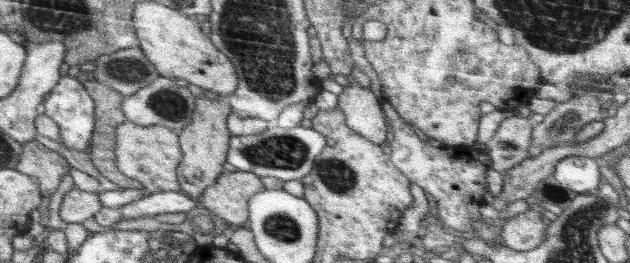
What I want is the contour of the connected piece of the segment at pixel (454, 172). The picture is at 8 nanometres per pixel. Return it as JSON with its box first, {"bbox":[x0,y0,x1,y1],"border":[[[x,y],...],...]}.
{"bbox":[380,101,493,234],"border":[[[381,101],[380,105],[385,123],[392,128],[392,142],[386,144],[390,156],[393,156],[396,167],[414,184],[423,188],[430,201],[438,204],[438,218],[434,220],[442,222],[443,226],[457,234],[459,231],[472,231],[472,220],[483,219],[479,210],[485,207],[484,188],[487,187],[487,172],[492,169],[493,163],[487,151],[473,146],[448,149],[433,142],[422,141],[411,125],[400,118],[391,103]]]}

